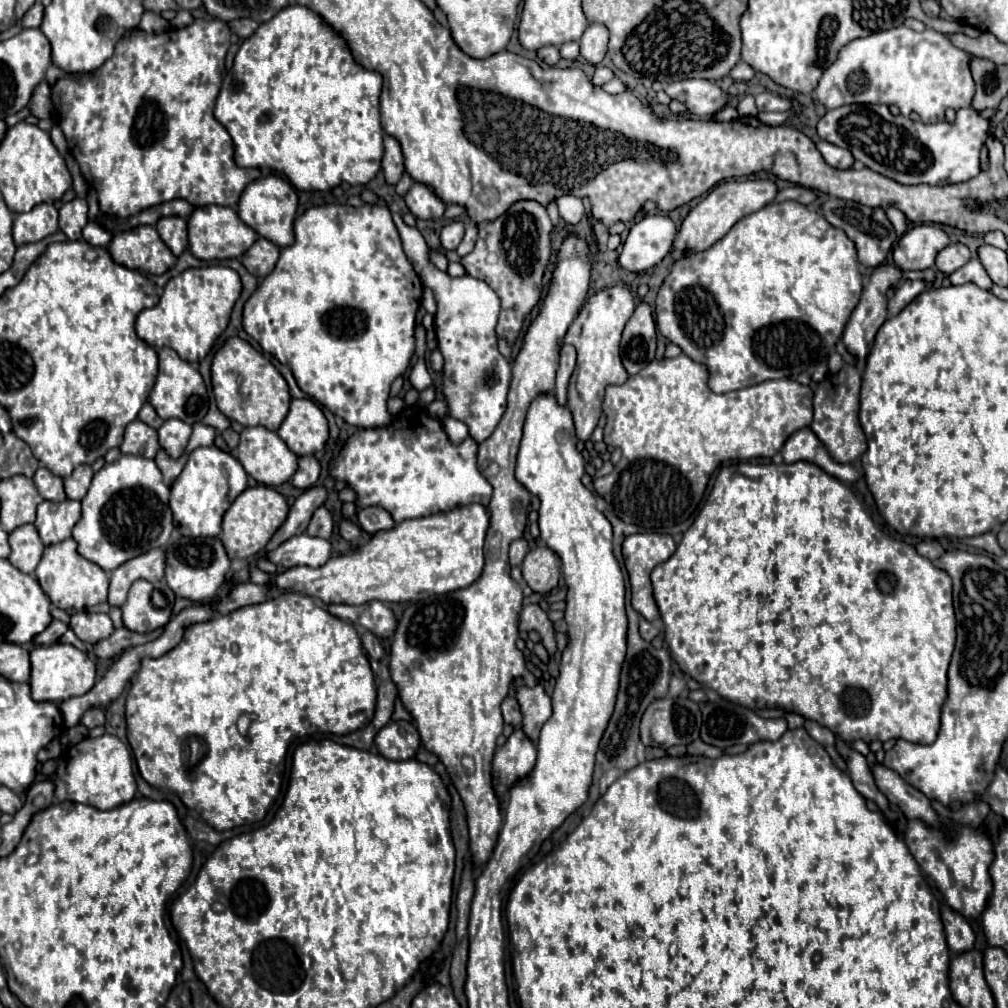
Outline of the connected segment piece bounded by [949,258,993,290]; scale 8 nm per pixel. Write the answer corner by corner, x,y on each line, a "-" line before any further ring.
971,258
963,268
955,270
955,272
949,276
949,280
951,280
951,284
955,284
955,286
957,286
957,284
967,284
967,282
973,282
973,284
977,284
979,288
985,288
985,290
989,290
989,288
993,286
991,278
987,276
985,268
979,264
977,258

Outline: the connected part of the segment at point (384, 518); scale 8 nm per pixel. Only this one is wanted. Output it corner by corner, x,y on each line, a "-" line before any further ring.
367,506
367,508
361,508
357,512
357,520
359,520
359,526
365,530
365,532
377,532
381,528
393,528
395,522
391,518
391,514
381,508
381,506

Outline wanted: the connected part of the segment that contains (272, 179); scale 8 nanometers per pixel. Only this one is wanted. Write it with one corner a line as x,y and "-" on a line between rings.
267,174
261,176
257,180
253,180
251,184
247,184
247,188
241,194
239,200
239,216
241,220
251,226
259,236
271,240
273,244
279,244
281,248
291,244
291,220
295,220
295,212
297,212
297,194
295,188
289,184
287,178
279,176
279,174

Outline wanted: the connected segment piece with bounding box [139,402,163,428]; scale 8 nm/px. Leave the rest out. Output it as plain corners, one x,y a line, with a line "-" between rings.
149,402
141,408
141,412
139,412
139,420
145,422
145,424
149,424
151,428
159,428
159,426
163,424
163,420
157,416
157,412
153,410
153,406
151,406

